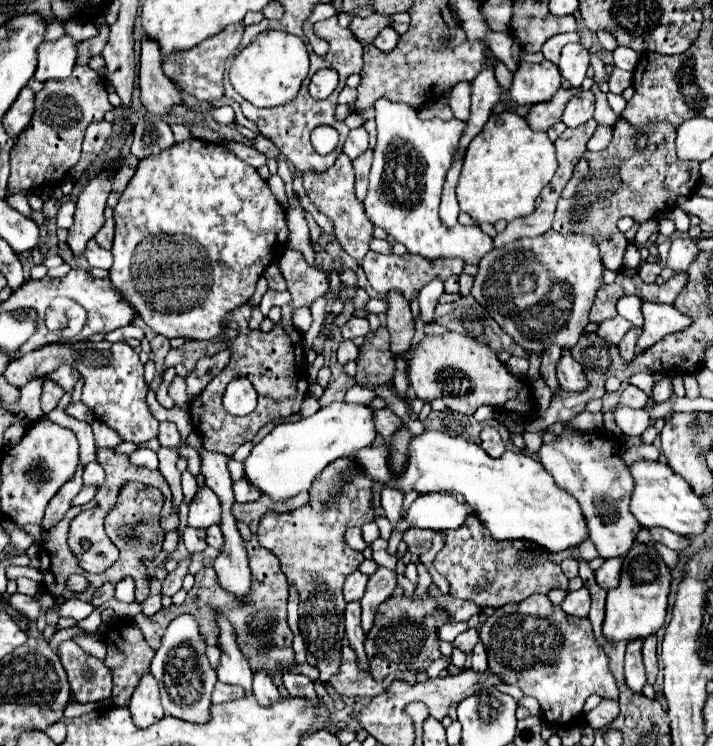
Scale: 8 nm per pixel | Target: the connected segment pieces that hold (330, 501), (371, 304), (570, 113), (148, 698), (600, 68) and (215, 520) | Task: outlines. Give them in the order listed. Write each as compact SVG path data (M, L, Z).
M345 456L341 460L333 460L311 484L309 488L309 502L293 512L267 512L259 522L259 544L267 550L271 550L279 562L281 570L287 576L287 582L297 588L299 592L299 632L307 644L307 662L315 664L321 672L321 682L327 682L329 676L339 672L339 652L341 652L341 640L345 634L343 626L343 612L345 612L345 600L343 600L343 582L347 574L355 572L357 566L363 562L363 554L351 550L343 534L349 526L363 526L373 520L373 480L363 474L359 468L355 456Z
M371 298L363 310L355 310L355 316L359 316L359 318L365 318L369 312L381 314L381 312L385 312L385 310L387 310L387 304L385 304L383 300L373 300L373 298Z
M579 90L579 94L571 96L563 112L563 124L569 128L577 128L593 118L595 110L595 94L591 90Z
M151 674L143 676L143 680L139 682L139 688L133 692L129 710L137 728L149 728L165 716L159 700L159 684L155 684L155 678Z
M589 52L589 57L590 65L594 70L593 80L599 85L600 90L607 94L609 92L609 86L606 80L606 66L595 54Z
M205 486L197 490L197 496L189 506L189 526L207 530L213 524L221 524L221 500Z

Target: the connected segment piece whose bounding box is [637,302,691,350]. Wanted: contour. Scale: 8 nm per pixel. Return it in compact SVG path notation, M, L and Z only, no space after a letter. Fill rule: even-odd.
M643 302L643 316L645 316L643 334L637 340L639 350L651 348L663 336L673 334L673 332L681 332L691 324L691 318L677 312L675 306L667 306L667 304Z

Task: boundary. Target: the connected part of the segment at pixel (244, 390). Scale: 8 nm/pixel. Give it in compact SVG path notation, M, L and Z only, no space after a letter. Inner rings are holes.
M245 376L235 378L223 394L223 408L233 416L245 416L253 412L255 406L257 406L257 392L253 384Z

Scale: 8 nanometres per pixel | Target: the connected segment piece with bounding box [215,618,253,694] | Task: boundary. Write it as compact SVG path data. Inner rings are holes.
M217 618L217 632L219 632L217 648L221 650L221 658L219 658L219 666L215 670L217 670L219 682L243 686L249 694L253 672L249 668L247 658L239 650L239 644L235 640L235 628L231 626L231 622L227 618Z

